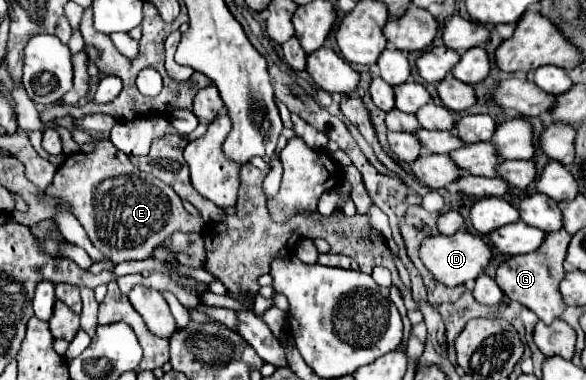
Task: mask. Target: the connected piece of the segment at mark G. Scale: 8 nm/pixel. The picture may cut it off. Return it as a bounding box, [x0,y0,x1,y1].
[496,229,570,323]

